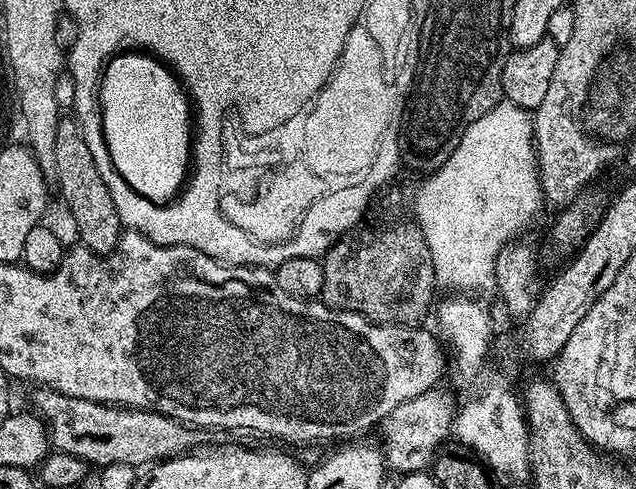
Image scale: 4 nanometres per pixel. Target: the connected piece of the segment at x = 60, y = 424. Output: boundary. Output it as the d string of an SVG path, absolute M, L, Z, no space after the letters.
M50 389L36 391L39 392L35 395L34 410L46 426L50 446L54 450L69 453L88 465L120 463L142 469L143 466L146 468L164 459L174 459L176 455L188 454L202 444L199 442L202 441L204 432L200 428L156 411L85 401L81 397L69 397Z

